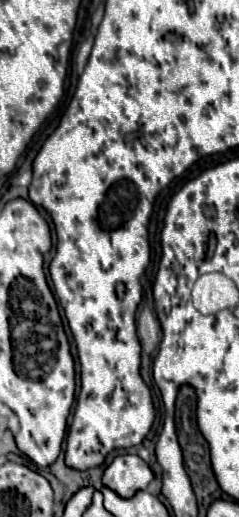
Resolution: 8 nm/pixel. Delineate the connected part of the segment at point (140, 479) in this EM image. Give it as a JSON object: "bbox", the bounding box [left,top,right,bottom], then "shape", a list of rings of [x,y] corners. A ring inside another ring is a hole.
{"bbox":[102,454,154,498],"shape":[[[136,454],[116,456],[102,474],[102,484],[114,490],[122,498],[130,498],[138,490],[144,490],[154,478],[150,466]]]}

